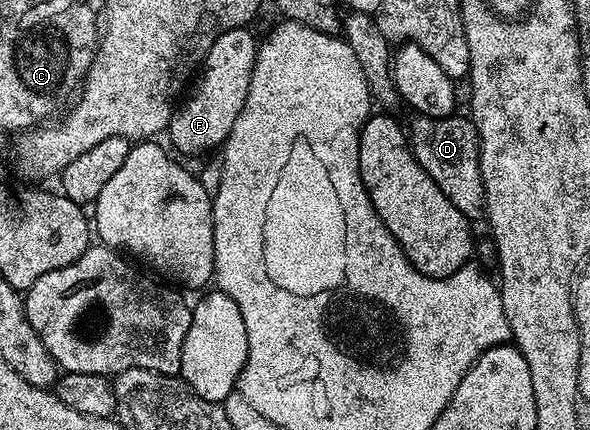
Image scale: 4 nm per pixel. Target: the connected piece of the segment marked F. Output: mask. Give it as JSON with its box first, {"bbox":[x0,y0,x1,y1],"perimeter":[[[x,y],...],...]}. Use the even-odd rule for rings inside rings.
{"bbox":[166,27,258,155],"perimeter":[[[235,27],[222,33],[222,37],[210,45],[210,53],[206,53],[199,68],[192,96],[177,106],[168,122],[166,138],[172,142],[173,152],[196,155],[199,151],[212,151],[215,147],[217,150],[228,140],[230,129],[234,129],[234,121],[238,121],[238,113],[242,113],[256,64],[258,39],[250,32],[248,27]]]}

